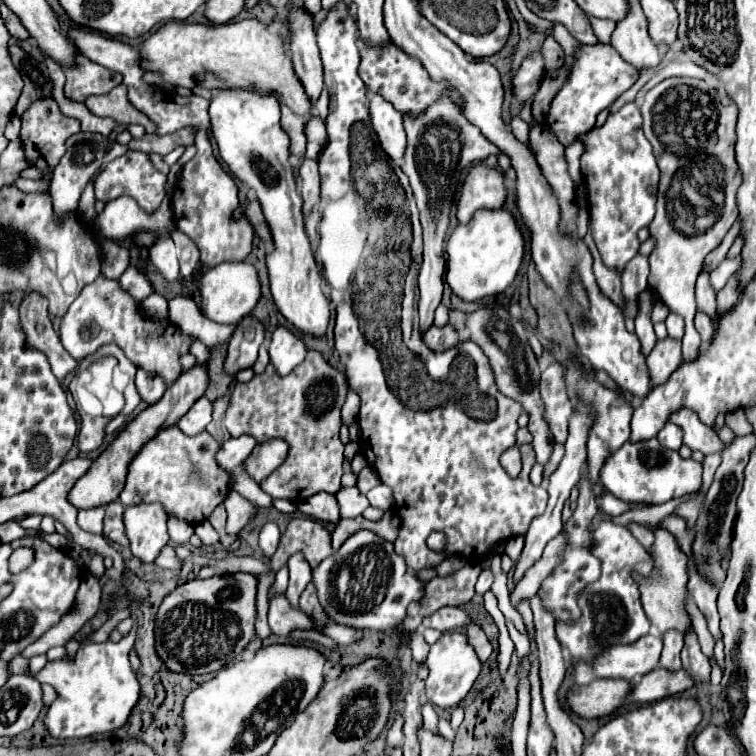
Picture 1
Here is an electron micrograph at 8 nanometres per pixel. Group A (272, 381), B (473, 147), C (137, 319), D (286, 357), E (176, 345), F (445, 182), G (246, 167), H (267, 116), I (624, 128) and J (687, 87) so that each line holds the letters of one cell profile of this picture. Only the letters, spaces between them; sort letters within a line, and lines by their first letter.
A
B F
C E
D
G H
I
J

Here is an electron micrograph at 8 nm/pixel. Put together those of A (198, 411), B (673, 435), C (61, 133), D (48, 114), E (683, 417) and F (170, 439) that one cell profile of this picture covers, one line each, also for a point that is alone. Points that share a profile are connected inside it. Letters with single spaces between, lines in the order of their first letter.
A
B
C D
E
F

